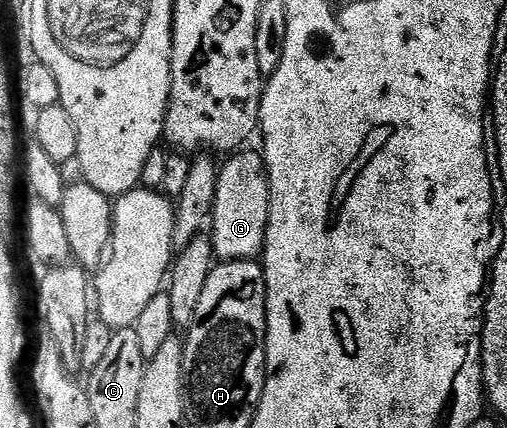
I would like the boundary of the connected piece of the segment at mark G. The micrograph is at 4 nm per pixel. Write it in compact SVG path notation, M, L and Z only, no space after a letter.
M237 151L228 158L226 165L220 166L215 187L215 203L211 218L211 240L213 256L218 262L251 261L260 258L265 252L265 236L267 235L267 219L269 218L269 176L264 156L260 152L245 153Z

